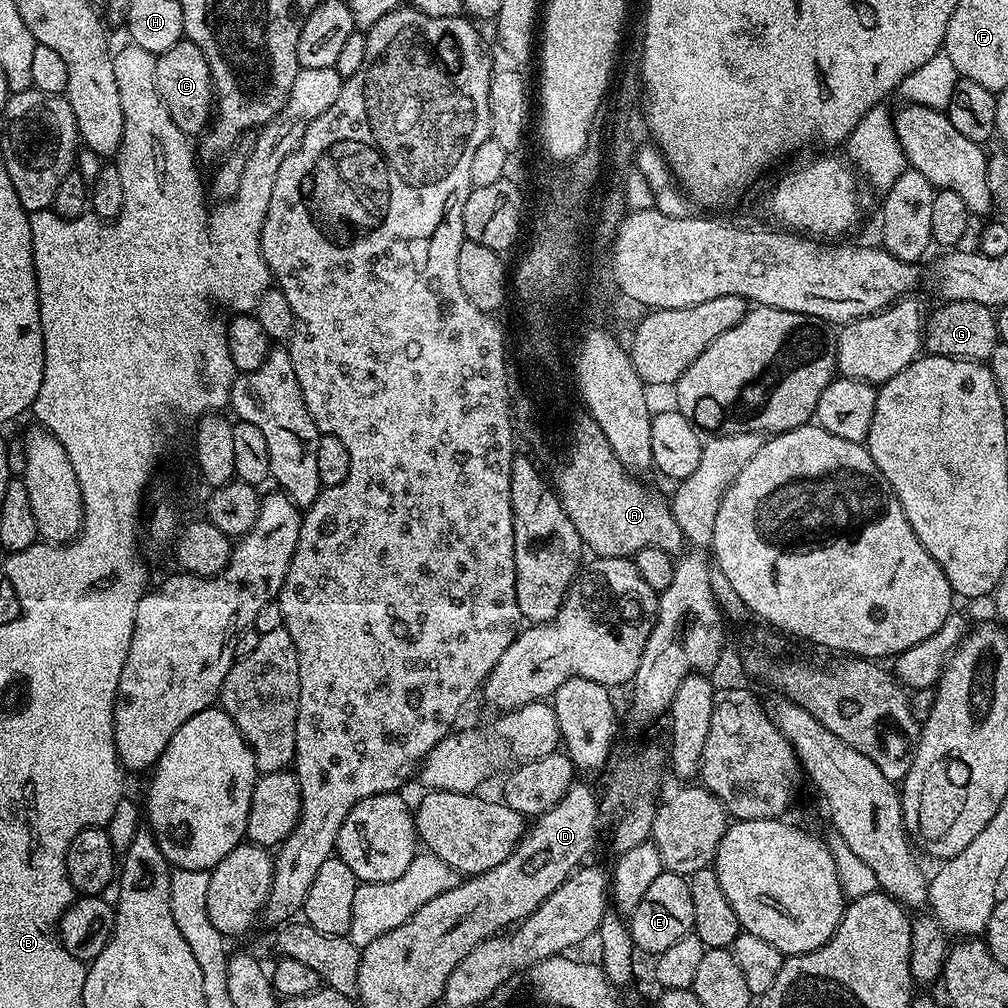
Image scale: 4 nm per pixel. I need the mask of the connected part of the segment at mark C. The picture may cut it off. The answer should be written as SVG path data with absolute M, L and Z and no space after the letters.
M187 38L179 40L170 50L156 57L156 81L160 100L170 110L170 118L174 118L174 126L182 130L190 138L196 138L207 129L214 115L214 89L210 66Z

